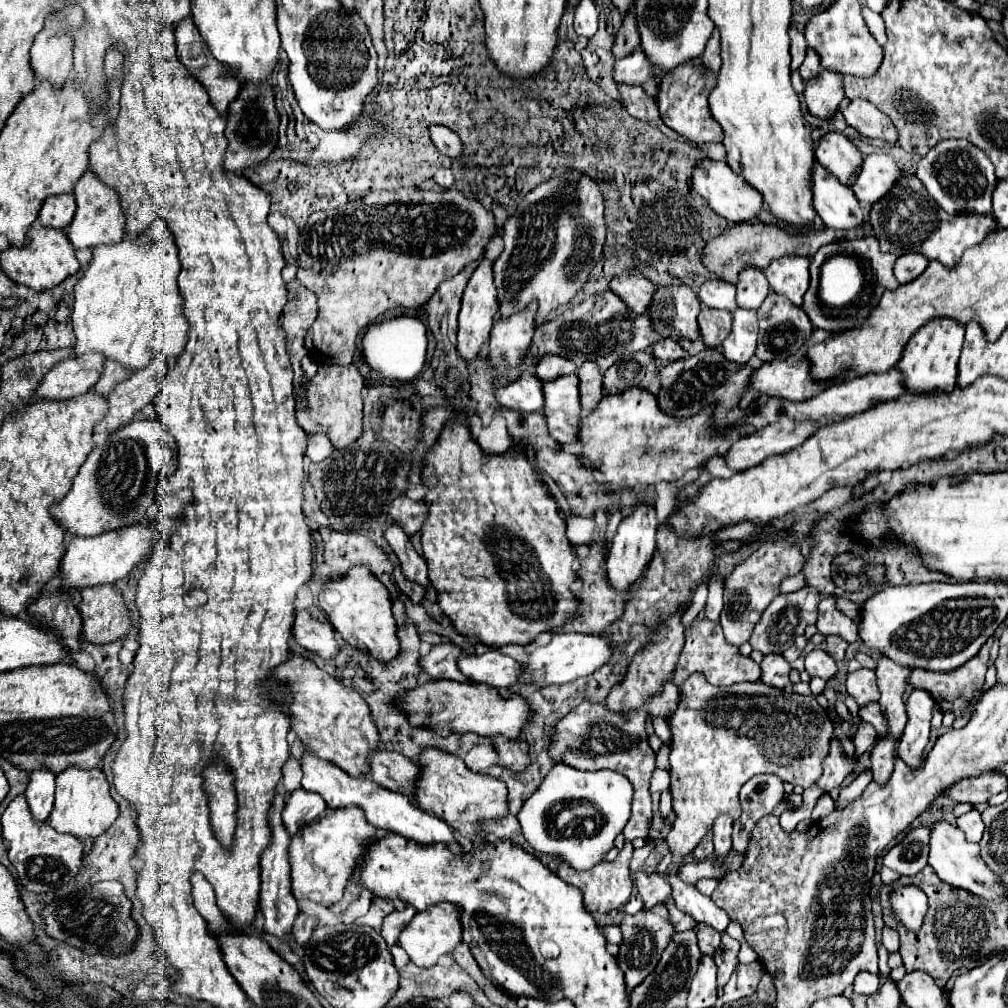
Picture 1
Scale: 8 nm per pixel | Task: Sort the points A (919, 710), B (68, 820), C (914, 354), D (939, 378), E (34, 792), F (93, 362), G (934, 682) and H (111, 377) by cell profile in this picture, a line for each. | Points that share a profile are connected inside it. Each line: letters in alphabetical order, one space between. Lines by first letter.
A
B
C D
E
F
G
H

